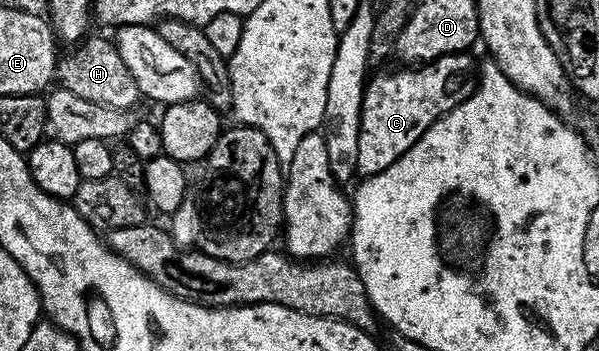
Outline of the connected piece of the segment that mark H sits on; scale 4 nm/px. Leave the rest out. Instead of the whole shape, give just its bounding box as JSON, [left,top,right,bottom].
[56,35,143,110]

